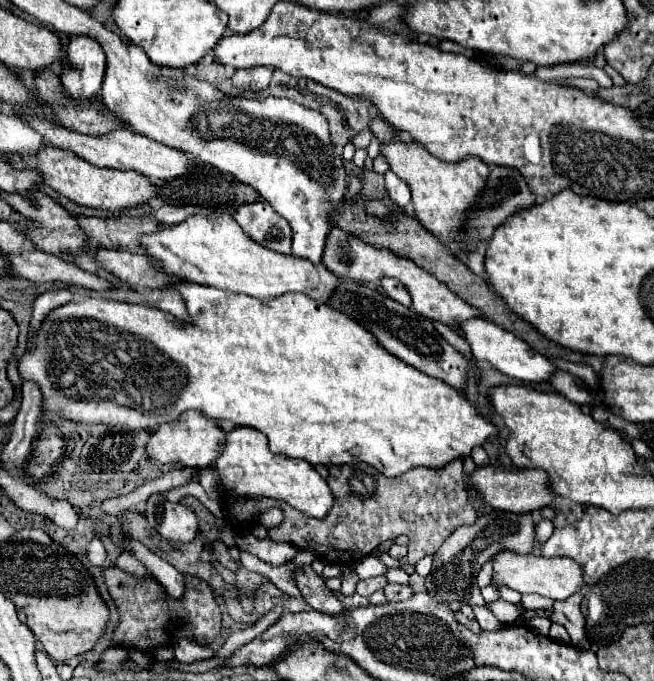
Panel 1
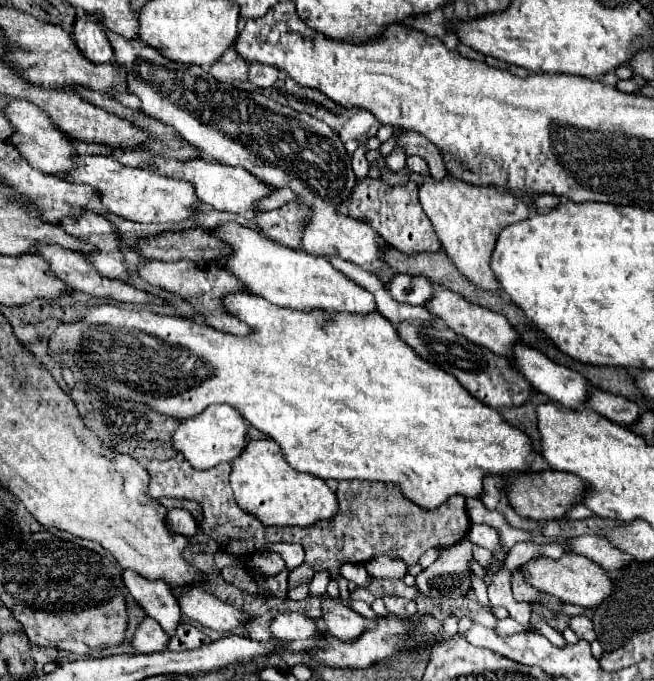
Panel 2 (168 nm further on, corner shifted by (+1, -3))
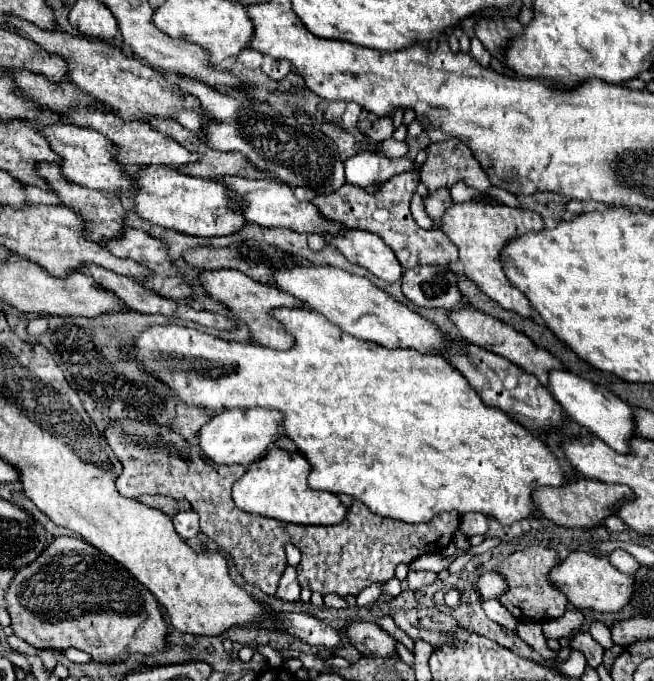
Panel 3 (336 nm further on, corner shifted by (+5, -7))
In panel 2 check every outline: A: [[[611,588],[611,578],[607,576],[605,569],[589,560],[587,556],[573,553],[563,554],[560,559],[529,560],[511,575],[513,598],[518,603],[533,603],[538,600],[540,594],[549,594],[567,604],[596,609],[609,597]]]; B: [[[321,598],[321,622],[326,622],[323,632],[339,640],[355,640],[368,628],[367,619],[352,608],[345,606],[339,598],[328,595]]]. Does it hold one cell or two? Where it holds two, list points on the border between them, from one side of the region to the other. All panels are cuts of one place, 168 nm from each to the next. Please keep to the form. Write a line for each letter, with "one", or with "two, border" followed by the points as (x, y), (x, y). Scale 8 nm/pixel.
A: two, border (517, 571), (528, 582), (541, 593)
B: one

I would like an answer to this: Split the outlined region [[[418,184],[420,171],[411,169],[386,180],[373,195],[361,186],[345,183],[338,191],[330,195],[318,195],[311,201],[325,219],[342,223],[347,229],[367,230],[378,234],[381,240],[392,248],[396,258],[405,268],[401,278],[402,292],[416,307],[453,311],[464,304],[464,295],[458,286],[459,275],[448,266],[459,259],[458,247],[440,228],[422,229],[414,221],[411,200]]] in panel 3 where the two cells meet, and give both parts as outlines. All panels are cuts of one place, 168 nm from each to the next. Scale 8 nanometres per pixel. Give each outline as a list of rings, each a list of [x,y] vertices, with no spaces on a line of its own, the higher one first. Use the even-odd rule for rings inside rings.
[[[419,169],[401,172],[386,180],[376,194],[369,194],[365,188],[349,183],[343,184],[330,195],[318,195],[312,203],[325,219],[342,223],[347,229],[367,230],[378,234],[387,246],[392,248],[402,267],[411,269],[423,265],[449,265],[459,259],[458,247],[444,235],[440,228],[422,229],[412,216],[411,200],[420,184]]]
[[[423,265],[405,269],[401,278],[401,289],[406,299],[416,307],[453,311],[464,304],[464,295],[458,282],[459,275],[448,265]]]

